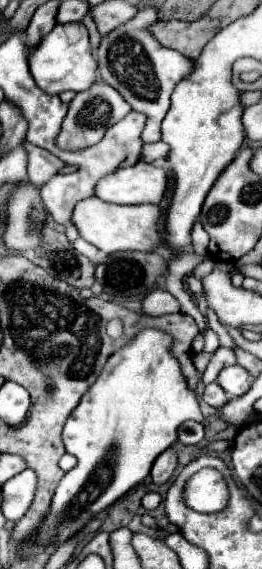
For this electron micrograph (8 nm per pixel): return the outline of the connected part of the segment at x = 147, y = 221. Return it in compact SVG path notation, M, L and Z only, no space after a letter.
M88 198L76 204L72 222L76 224L80 236L94 244L98 250L106 254L124 252L124 250L136 250L136 252L156 252L164 248L162 238L162 208L156 204L140 204L140 206L120 206L120 204L108 204L100 198Z

